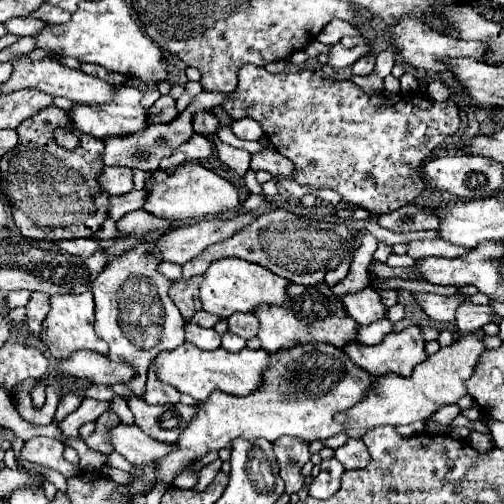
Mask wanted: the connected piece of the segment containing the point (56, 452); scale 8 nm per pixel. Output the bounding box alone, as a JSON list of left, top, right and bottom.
[20,438,78,476]

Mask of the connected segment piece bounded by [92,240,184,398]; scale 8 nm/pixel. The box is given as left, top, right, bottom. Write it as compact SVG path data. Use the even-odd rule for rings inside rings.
M140 240L136 248L116 256L94 280L92 292L96 302L96 332L110 346L108 358L114 362L126 362L134 368L134 380L128 380L132 396L144 398L146 376L150 362L162 350L174 350L184 344L184 322L168 298L170 280L158 272L158 258L150 252L152 240Z

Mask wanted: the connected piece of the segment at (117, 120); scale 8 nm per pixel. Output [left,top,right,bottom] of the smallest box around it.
[68,86,148,138]

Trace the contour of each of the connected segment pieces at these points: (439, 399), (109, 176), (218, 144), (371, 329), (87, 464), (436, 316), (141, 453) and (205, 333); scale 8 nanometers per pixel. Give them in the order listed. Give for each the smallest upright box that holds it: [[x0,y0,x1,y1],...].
[[338,334,484,440],[98,166,134,196],[212,134,250,178],[358,320,392,344],[62,440,108,472],[414,292,464,324],[110,424,172,466],[186,322,220,350]]

